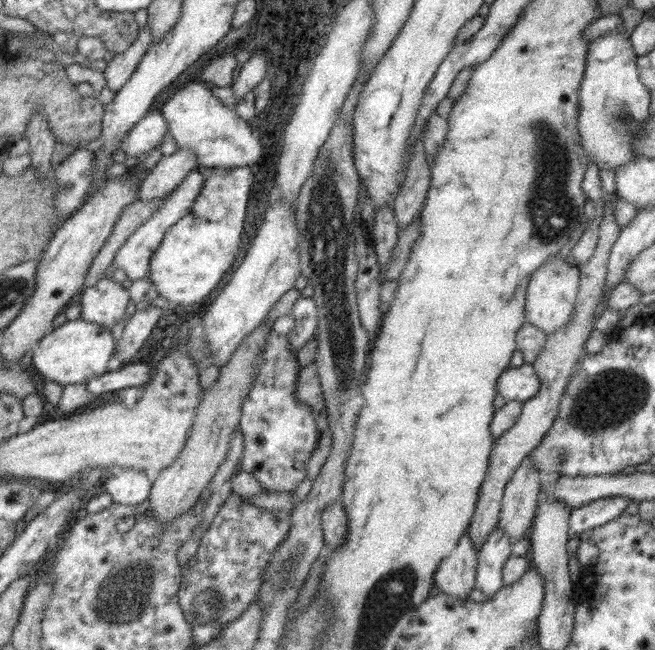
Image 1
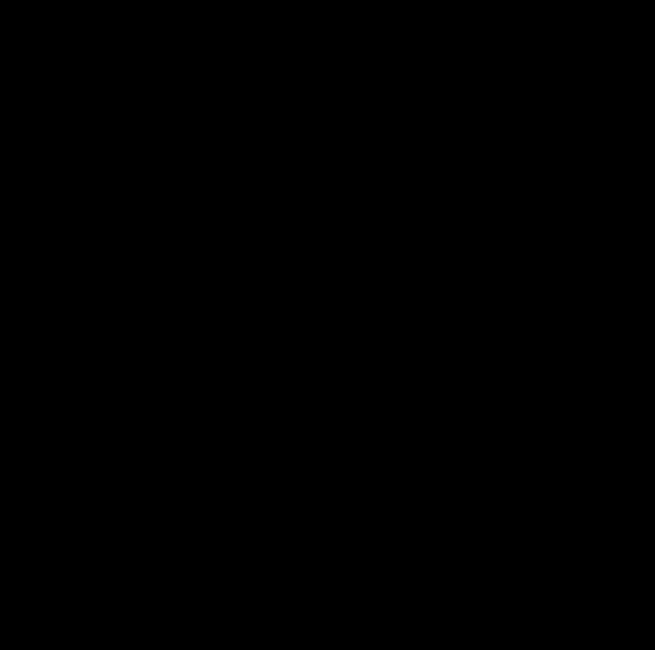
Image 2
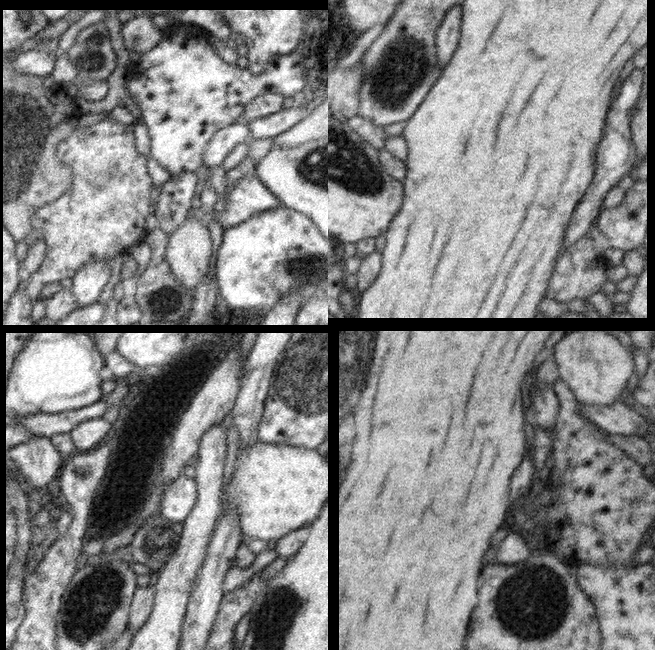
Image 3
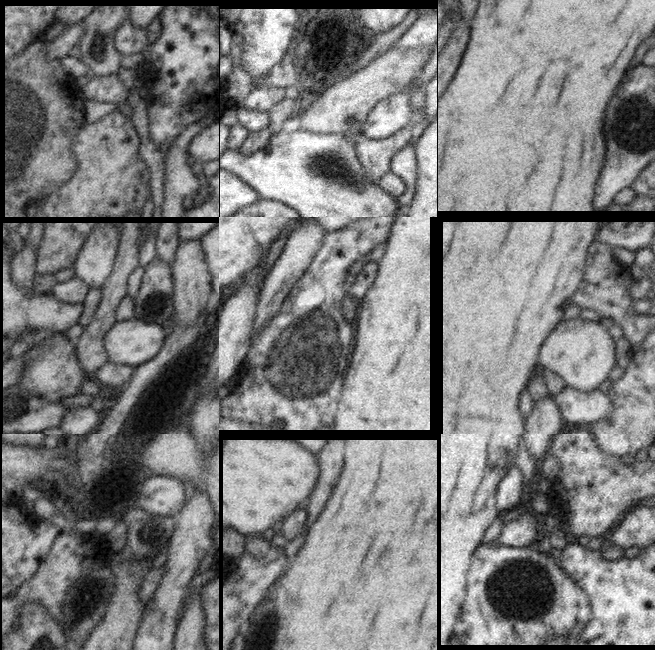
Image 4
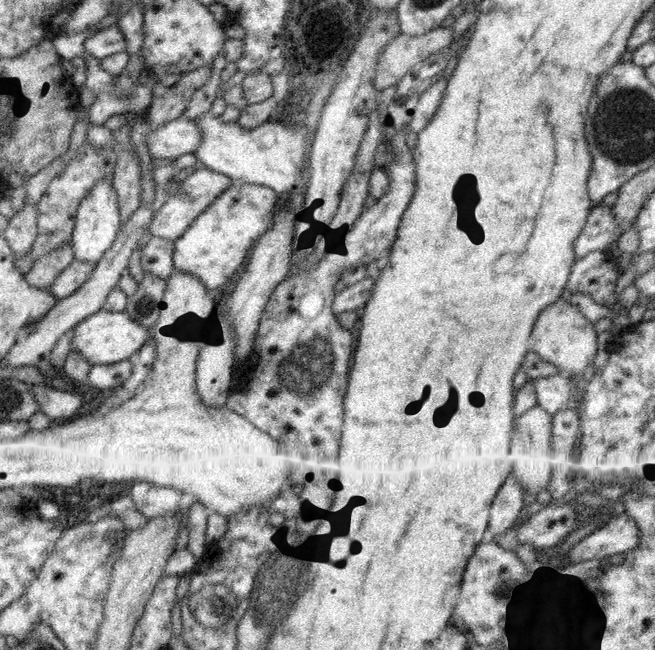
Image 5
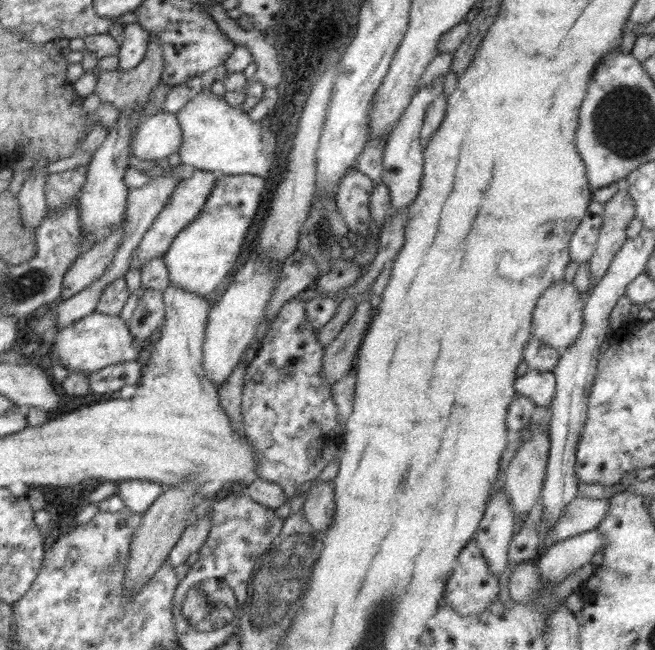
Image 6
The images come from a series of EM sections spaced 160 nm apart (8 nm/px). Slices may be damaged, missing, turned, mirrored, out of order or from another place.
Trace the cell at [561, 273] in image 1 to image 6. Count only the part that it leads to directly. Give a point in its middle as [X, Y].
[557, 314]

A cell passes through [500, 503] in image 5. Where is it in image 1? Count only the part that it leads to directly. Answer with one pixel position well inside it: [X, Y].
[491, 557]

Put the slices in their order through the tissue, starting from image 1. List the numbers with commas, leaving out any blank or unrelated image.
1, 6, 5, 4, 3

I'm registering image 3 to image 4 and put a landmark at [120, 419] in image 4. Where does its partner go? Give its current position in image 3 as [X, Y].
[124, 421]

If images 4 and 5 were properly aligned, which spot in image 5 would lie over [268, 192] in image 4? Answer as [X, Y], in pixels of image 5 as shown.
[263, 184]

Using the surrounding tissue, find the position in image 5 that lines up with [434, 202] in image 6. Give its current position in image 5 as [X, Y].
[430, 202]

